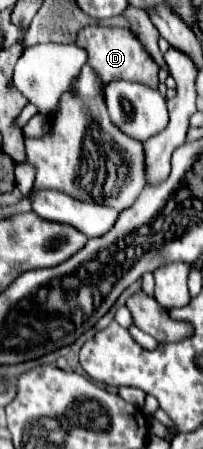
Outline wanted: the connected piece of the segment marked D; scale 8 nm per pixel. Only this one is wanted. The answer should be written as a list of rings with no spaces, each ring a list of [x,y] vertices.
[[[88,25],[78,33],[76,45],[88,51],[88,63],[90,67],[94,67],[96,75],[102,79],[104,85],[114,79],[124,79],[158,89],[158,65],[152,61],[152,57],[144,51],[144,47],[134,39],[134,35],[128,29]]]

